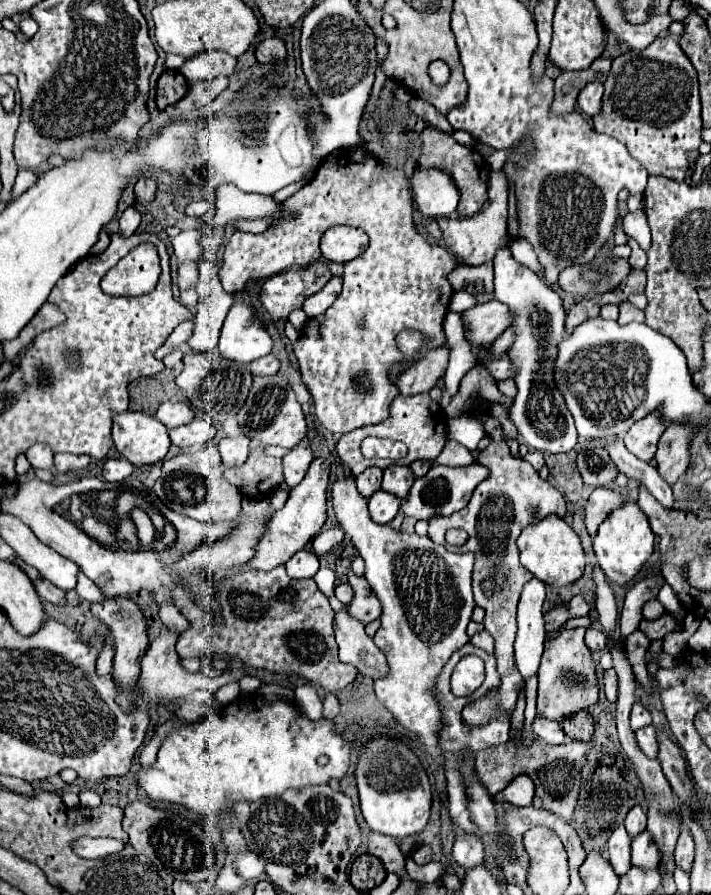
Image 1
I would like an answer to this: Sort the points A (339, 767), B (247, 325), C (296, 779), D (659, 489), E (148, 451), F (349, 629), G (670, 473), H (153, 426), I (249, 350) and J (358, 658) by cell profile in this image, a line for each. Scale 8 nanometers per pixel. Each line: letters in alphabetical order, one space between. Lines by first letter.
A C
B I
D
E H
F J
G

